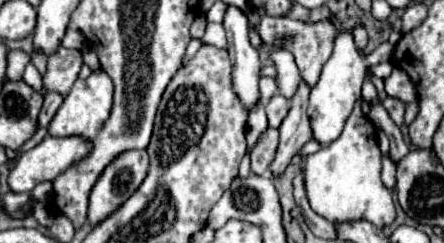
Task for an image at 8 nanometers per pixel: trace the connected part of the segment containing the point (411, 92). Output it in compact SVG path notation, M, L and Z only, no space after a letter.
M394 67L392 75L390 75L384 83L386 83L386 93L388 93L390 97L400 99L402 103L412 103L412 101L416 101L416 89L414 89L414 85L410 83L408 75L406 75L402 69Z

